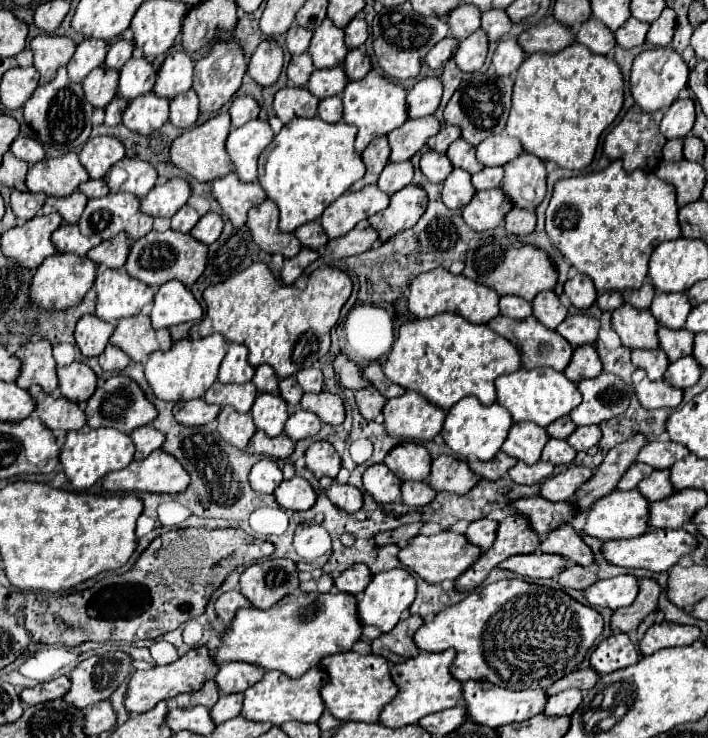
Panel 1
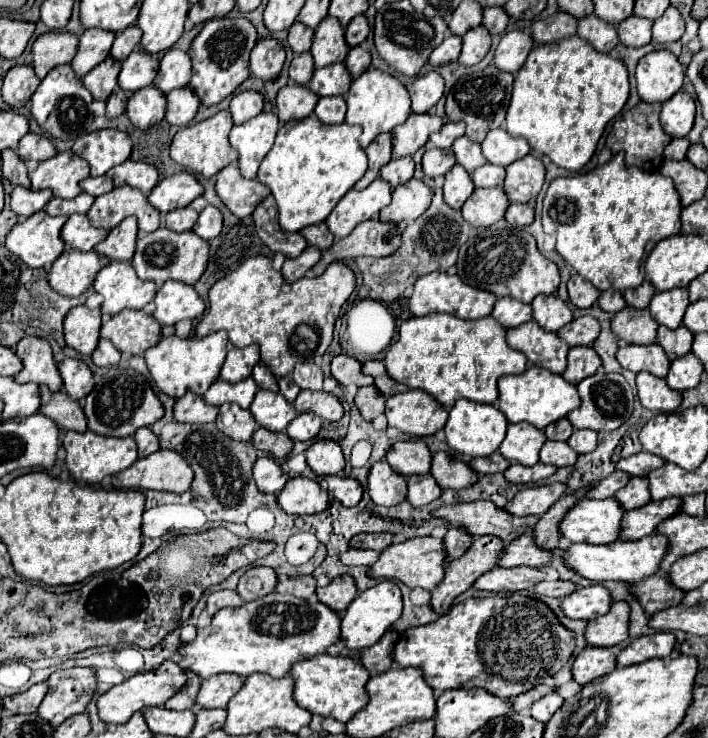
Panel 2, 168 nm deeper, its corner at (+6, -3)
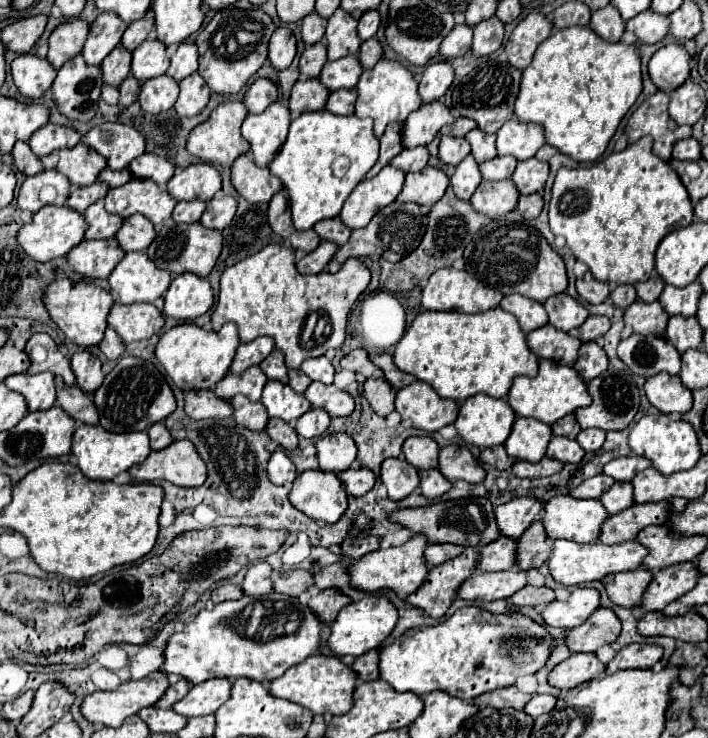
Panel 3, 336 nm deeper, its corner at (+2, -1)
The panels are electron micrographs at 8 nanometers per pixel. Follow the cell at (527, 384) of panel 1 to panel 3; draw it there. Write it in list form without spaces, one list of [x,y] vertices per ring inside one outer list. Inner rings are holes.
[[[540,360],[540,370],[534,378],[516,376],[506,400],[510,408],[516,412],[516,416],[530,416],[544,424],[554,424],[562,416],[572,414],[576,408],[590,406],[592,402],[588,396],[586,384],[578,376],[578,372],[572,366],[562,366],[554,360]]]

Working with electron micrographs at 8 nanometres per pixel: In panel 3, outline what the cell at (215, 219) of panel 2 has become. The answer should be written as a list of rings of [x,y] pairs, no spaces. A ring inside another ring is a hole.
[[[220,196],[220,198],[212,198],[206,204],[206,210],[200,218],[202,226],[210,228],[210,230],[224,230],[230,220],[234,218],[236,212],[236,200],[232,196]]]

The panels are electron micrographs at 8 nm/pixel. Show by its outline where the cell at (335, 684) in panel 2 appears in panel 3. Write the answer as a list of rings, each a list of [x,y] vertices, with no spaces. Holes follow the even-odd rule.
[[[314,654],[306,658],[304,662],[292,666],[290,670],[286,670],[284,676],[280,676],[278,680],[272,680],[268,688],[274,696],[288,698],[290,702],[296,702],[308,708],[312,714],[330,712],[332,716],[340,716],[340,714],[346,714],[354,706],[352,694],[356,688],[356,680],[358,680],[358,674],[348,664],[344,664],[338,656]]]

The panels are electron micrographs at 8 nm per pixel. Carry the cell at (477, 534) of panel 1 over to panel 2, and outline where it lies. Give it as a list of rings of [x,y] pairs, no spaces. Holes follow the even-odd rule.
[[[450,526],[444,536],[444,550],[446,550],[448,562],[460,558],[470,548],[470,544],[472,544],[472,536],[466,530]]]

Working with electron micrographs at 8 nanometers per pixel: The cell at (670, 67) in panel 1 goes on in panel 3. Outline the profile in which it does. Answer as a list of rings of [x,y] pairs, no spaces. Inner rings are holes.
[[[680,44],[660,48],[648,64],[648,74],[654,86],[666,94],[676,90],[690,74],[690,56]]]

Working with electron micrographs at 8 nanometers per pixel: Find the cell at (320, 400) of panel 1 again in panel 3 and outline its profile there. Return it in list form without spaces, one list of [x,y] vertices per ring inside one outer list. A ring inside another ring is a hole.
[[[312,382],[306,388],[304,396],[312,404],[312,408],[324,408],[332,418],[350,416],[354,410],[352,396],[344,390],[338,390],[334,384],[326,386],[322,382]]]

